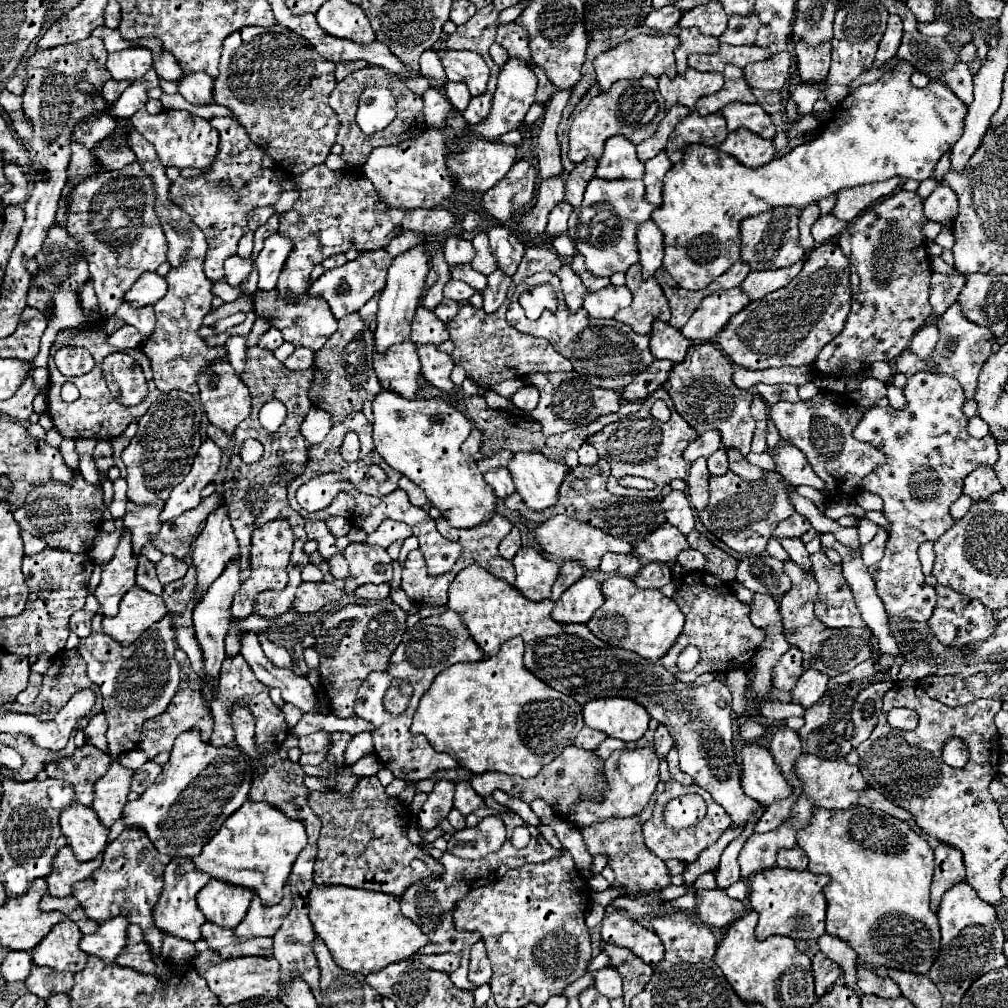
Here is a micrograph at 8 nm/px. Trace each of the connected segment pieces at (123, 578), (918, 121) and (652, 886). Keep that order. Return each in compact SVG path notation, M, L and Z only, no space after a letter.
M124 531L114 557L102 567L102 581L94 591L102 605L102 615L114 617L118 613L120 599L136 585L136 565L138 557L132 553L132 535Z
M902 61L894 71L880 77L880 81L860 85L840 103L840 109L835 109L834 115L820 125L810 143L794 147L790 153L772 159L760 169L748 169L732 155L720 153L718 149L710 149L706 145L688 145L682 161L672 165L672 169L666 173L662 205L652 213L652 221L664 233L666 253L662 267L680 287L704 289L740 259L740 223L746 217L766 213L774 207L794 207L802 211L808 205L818 203L822 197L838 193L840 189L886 181L894 175L916 181L932 177L938 159L958 141L964 131L966 105L942 83L930 83L924 89L912 87L912 73L914 67L908 61Z
M616 817L608 821L598 821L588 827L580 827L582 839L590 855L606 855L608 865L618 875L618 887L628 897L640 897L646 893L660 893L670 885L670 873L666 863L656 857L642 839L642 825L638 817Z

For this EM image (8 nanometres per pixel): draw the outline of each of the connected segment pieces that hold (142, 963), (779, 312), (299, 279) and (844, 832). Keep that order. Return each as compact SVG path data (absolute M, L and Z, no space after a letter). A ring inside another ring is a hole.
M128 925L128 945L120 957L116 957L118 965L136 969L140 973L154 973L156 963L148 951L148 945L144 945L144 933L138 925Z
M824 243L810 251L802 271L786 287L760 301L752 301L746 309L736 313L718 333L716 343L732 363L746 369L812 365L820 349L842 331L848 311L848 259L836 243Z
M316 165L316 167L308 169L306 173L294 175L292 181L296 181L296 189L300 189L300 197L298 197L296 205L288 213L280 215L280 227L278 227L278 233L282 237L288 237L294 243L294 249L292 249L290 257L286 259L286 263L284 263L284 269L282 269L282 273L278 277L278 285L276 285L278 297L282 297L282 299L286 299L288 295L292 299L302 297L310 287L312 267L322 263L326 257L336 255L336 253L346 253L352 247L356 251L384 249L388 245L388 241L392 241L392 237L398 237L404 231L414 231L414 233L422 233L422 235L444 235L446 231L458 231L460 229L460 237L464 237L468 241L472 241L476 237L476 233L486 231L486 223L478 225L472 231L464 231L460 227L460 221L448 209L412 209L412 211L390 209L390 207L384 205L384 201L374 191L372 183L360 171L352 171L352 169L330 171L326 165Z
M862 805L846 811L816 809L810 827L802 829L796 841L810 859L808 869L816 875L824 873L830 877L830 883L824 887L828 901L826 931L848 941L848 945L858 953L858 959L874 969L884 965L920 975L928 973L940 949L938 915L930 909L934 853L928 841L908 823L890 817L888 813L876 813Z

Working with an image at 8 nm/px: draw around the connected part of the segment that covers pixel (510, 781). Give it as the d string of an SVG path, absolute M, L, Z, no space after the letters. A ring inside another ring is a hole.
M570 745L552 763L544 765L542 771L532 779L520 779L520 777L512 777L512 775L504 775L504 773L484 773L484 775L472 775L470 783L472 783L474 791L482 797L490 797L490 793L496 789L508 793L510 797L518 797L526 803L540 797L554 809L556 815L568 819L568 817L572 817L570 809L576 801L600 799L604 795L604 789L608 789L606 787L608 781L604 781L602 769L604 769L604 759L598 757L594 751L576 749L574 745Z

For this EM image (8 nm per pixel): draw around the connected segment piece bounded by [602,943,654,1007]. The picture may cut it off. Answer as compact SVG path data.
M602 943L602 949L610 955L610 965L614 969L618 969L618 973L624 979L624 1003L628 1007L632 997L638 995L646 987L646 983L650 981L654 969L624 947Z

